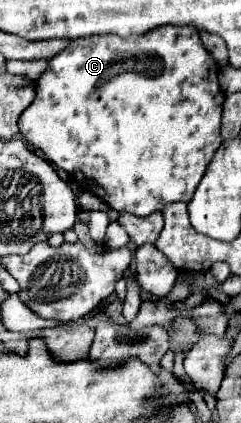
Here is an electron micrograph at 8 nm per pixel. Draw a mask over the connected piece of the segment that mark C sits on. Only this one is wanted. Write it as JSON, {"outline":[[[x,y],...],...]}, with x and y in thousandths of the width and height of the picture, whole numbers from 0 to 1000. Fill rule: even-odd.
{"outline":[[[651,64],[610,78],[610,92],[602,87],[502,92],[494,83],[386,83],[386,87],[353,87],[353,92],[311,92],[311,97],[295,97],[295,106],[270,121],[253,121],[237,135],[203,139],[203,168],[178,173],[170,187],[154,187],[154,229],[95,262],[95,272],[79,281],[79,305],[87,305],[87,319],[112,329],[112,338],[129,338],[145,352],[162,352],[187,366],[187,376],[203,376],[245,400],[303,414],[328,433],[344,433],[344,442],[369,456],[386,456],[411,470],[427,470],[436,480],[452,480],[461,494],[610,513],[627,504],[676,499],[685,485],[701,485],[701,480],[734,480],[734,475],[784,480],[784,470],[801,470],[801,452],[817,447],[834,418],[851,414],[851,395],[884,376],[900,348],[925,338],[917,267],[925,267],[934,225],[900,196],[900,177],[909,177],[909,154],[892,149],[876,125],[842,111],[842,102],[826,92],[826,73],[809,64]]]}

